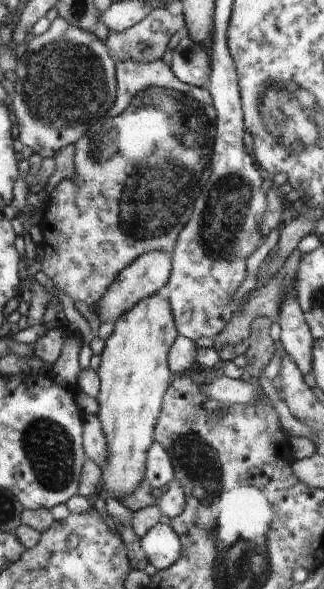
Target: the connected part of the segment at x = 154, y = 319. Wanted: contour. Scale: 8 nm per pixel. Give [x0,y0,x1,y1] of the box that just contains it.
[96,292,177,502]

